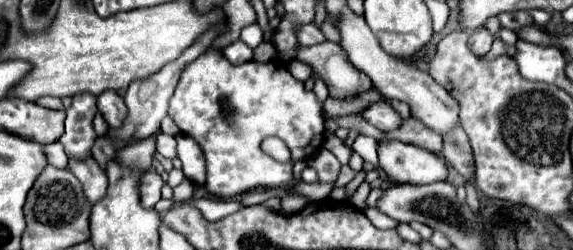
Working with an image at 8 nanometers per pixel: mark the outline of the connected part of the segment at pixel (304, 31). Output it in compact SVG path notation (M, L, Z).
M314 23L298 25L298 27L296 27L296 37L298 37L298 43L304 45L304 47L316 45L316 43L322 43L322 41L324 41L324 35L316 29Z

